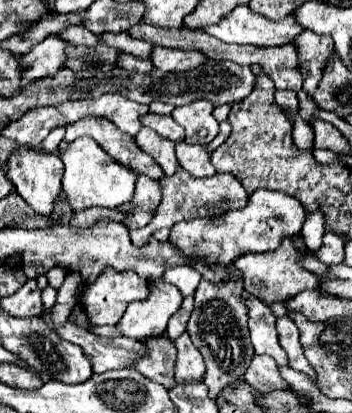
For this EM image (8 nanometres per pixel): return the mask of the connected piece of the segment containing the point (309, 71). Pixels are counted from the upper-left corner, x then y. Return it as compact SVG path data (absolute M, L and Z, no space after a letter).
M304 30L294 44L298 46L298 54L302 54L302 74L304 78L304 90L312 94L322 78L322 70L326 62L336 54L334 40L330 36L320 36L310 30Z

